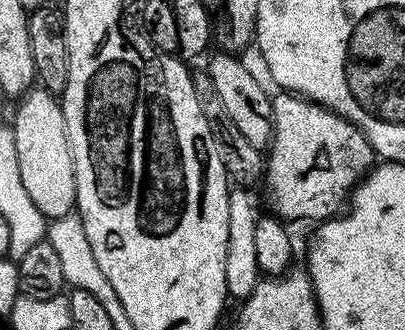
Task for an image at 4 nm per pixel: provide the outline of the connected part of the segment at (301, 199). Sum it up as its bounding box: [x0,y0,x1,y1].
[262,91,373,223]

